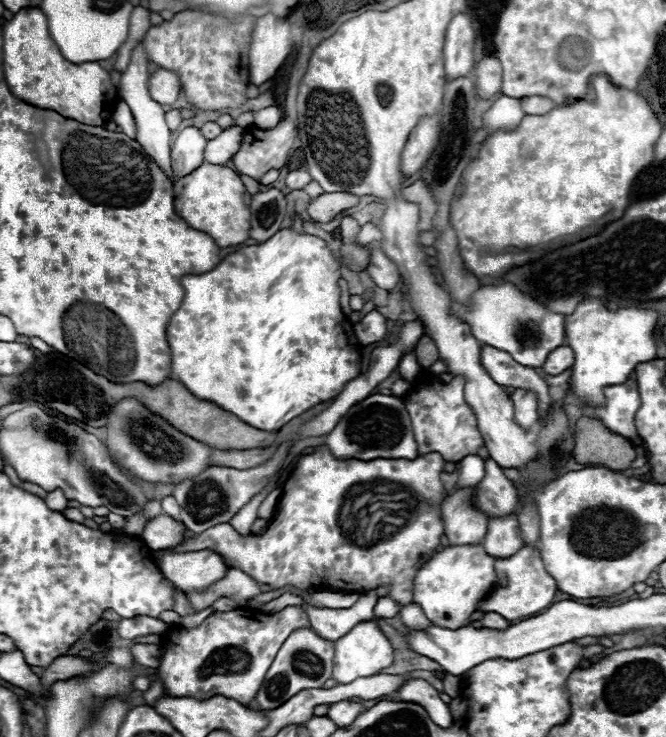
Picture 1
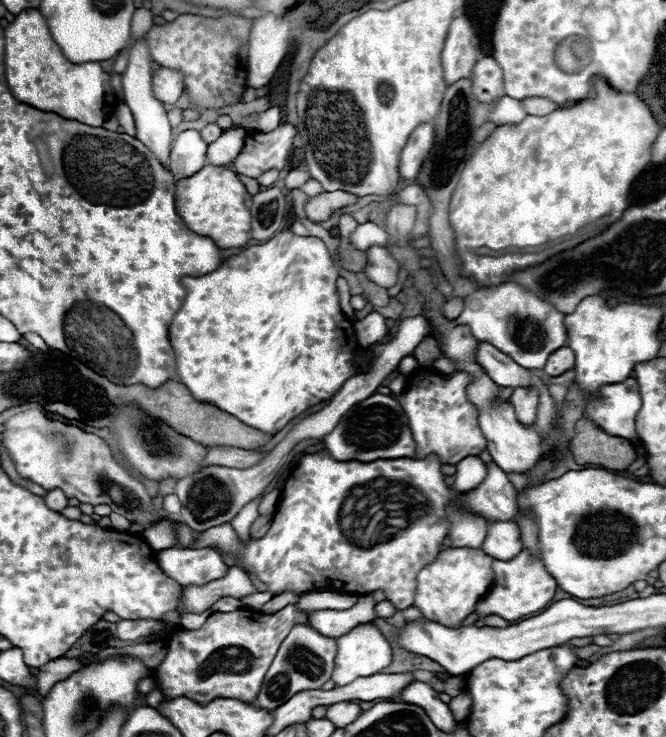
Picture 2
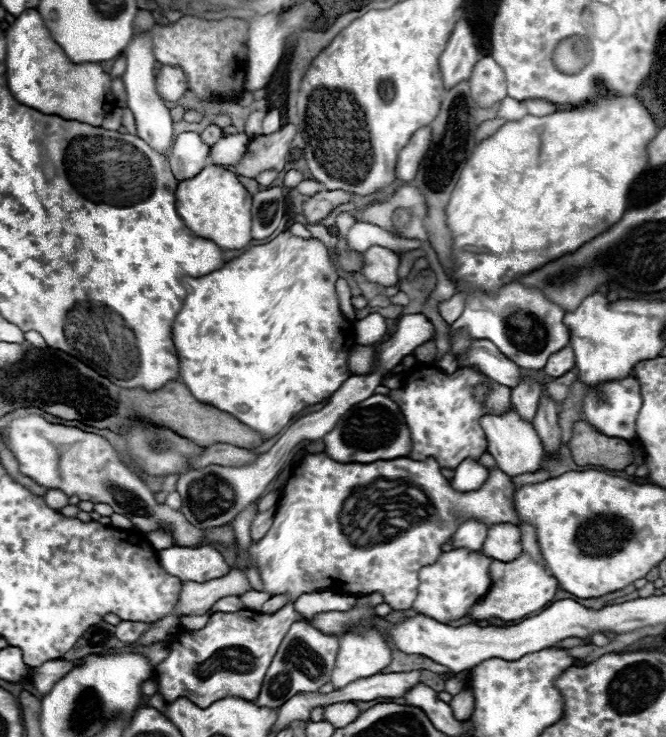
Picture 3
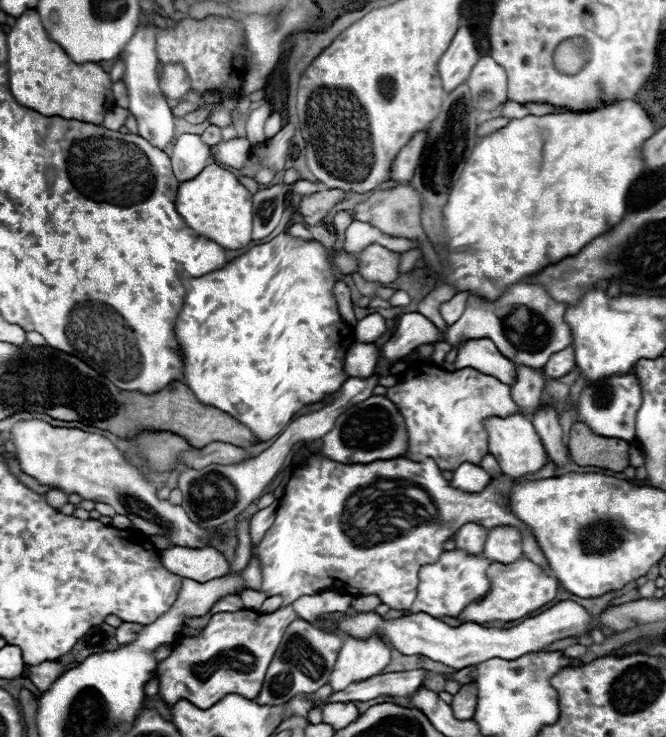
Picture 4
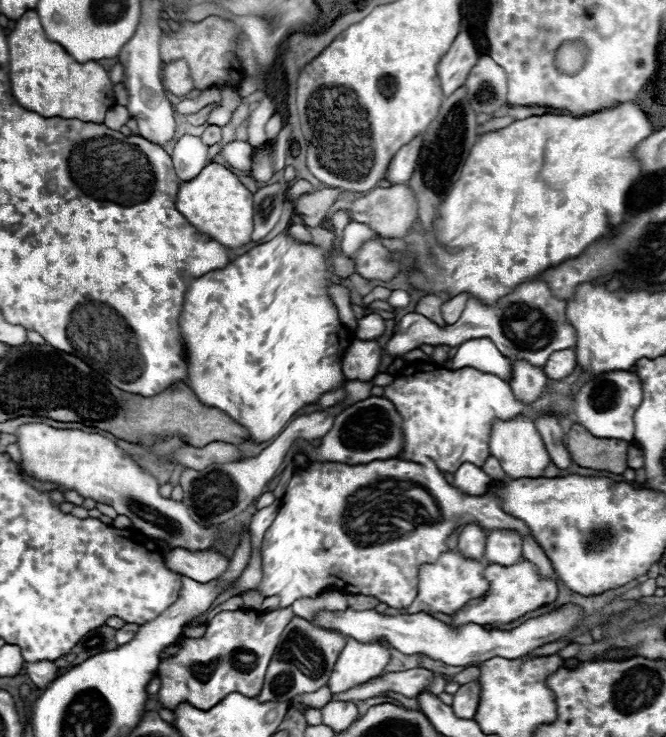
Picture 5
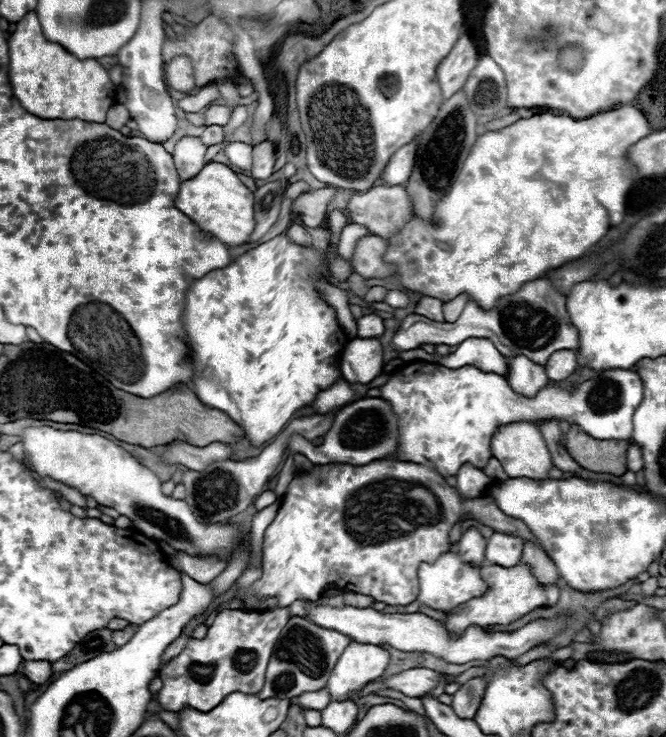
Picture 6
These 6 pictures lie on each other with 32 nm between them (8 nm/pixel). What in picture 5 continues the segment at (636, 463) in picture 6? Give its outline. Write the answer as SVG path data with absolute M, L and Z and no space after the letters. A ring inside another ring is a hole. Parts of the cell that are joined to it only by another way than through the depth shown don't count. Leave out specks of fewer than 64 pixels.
M638 446L628 448L628 466L634 468L634 470L644 466L644 456L642 456L642 450Z

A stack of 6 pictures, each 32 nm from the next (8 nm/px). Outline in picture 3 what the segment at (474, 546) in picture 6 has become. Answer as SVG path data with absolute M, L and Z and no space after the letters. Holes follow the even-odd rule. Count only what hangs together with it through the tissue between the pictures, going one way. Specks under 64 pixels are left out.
M464 520L458 524L456 532L450 536L454 548L468 548L468 550L482 550L486 540L488 526L482 520Z

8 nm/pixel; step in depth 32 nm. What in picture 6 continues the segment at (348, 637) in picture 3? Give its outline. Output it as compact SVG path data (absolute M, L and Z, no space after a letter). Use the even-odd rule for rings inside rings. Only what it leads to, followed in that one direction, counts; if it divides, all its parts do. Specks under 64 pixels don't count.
M350 640L326 684L332 700L342 700L342 696L350 694L352 690L358 690L364 684L378 680L384 674L388 660L390 654L382 646Z

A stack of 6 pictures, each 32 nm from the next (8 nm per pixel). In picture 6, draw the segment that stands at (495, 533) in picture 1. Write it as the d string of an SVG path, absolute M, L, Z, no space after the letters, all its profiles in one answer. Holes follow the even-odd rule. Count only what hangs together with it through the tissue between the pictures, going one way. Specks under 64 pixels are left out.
M494 532L486 542L484 558L488 564L498 564L498 566L510 568L510 566L516 566L520 562L522 548L524 548L524 544L518 536Z

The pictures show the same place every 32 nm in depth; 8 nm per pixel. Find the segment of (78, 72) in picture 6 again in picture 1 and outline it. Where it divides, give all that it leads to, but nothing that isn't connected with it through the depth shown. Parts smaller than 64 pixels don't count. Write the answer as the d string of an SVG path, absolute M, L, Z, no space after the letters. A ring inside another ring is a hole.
M22 8L16 12L14 18L4 24L2 40L4 78L16 98L36 104L38 108L56 110L62 116L80 120L82 124L104 126L110 120L116 104L120 102L110 74L98 62L68 62L50 38L46 16L40 8Z

